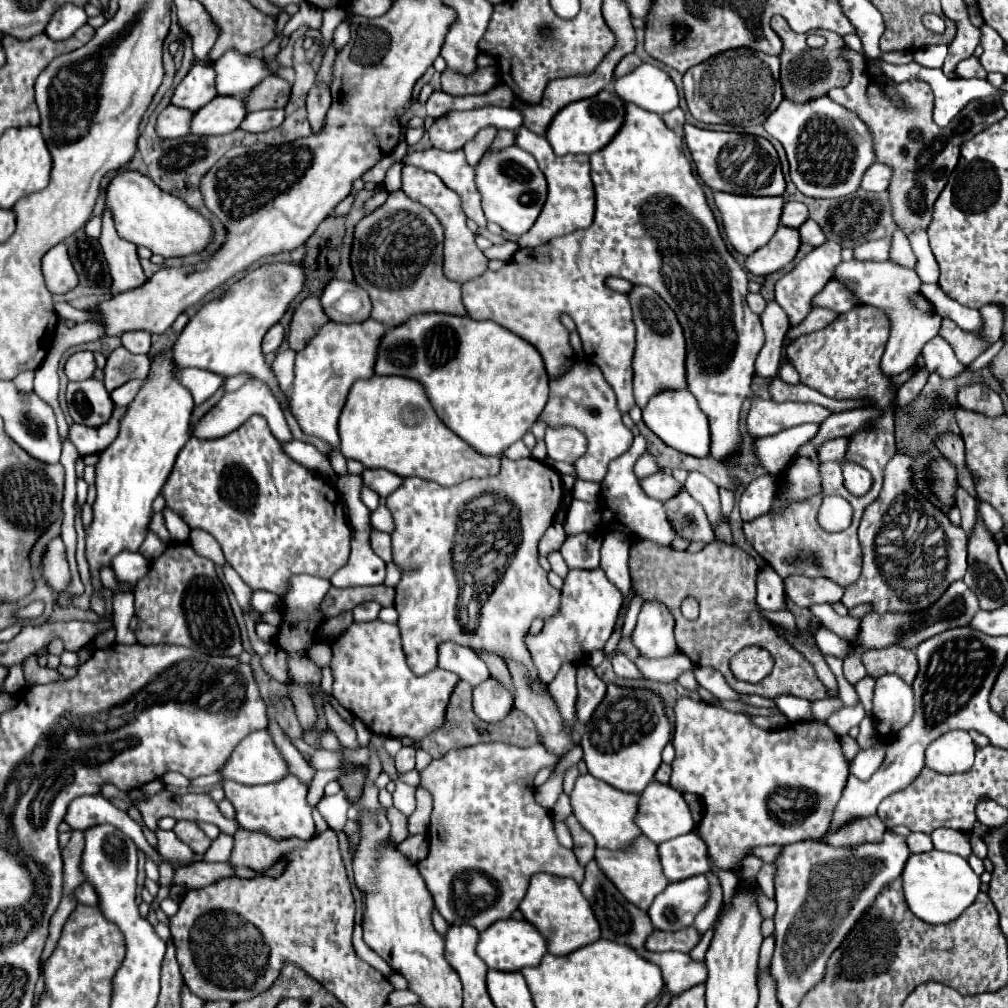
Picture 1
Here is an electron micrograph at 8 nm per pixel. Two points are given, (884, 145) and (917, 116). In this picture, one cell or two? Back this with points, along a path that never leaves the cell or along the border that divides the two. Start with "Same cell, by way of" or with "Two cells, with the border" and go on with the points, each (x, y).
Same cell, by way of (883, 144), (901, 133)

